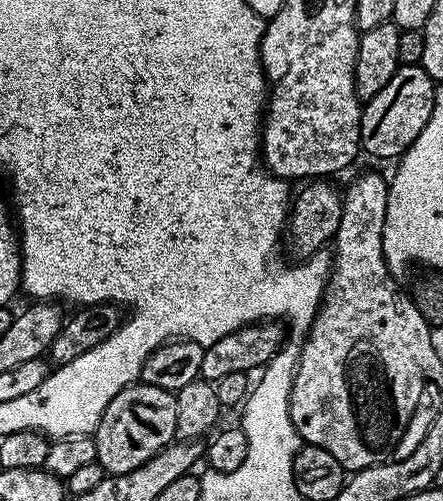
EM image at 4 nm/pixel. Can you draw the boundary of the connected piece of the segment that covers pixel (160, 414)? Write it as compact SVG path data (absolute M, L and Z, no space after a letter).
M134 382L128 388L119 390L111 402L107 402L107 410L103 410L103 418L99 418L99 426L95 433L97 442L97 463L103 466L103 470L109 476L122 476L147 462L159 450L175 440L175 395L163 390L159 386Z

